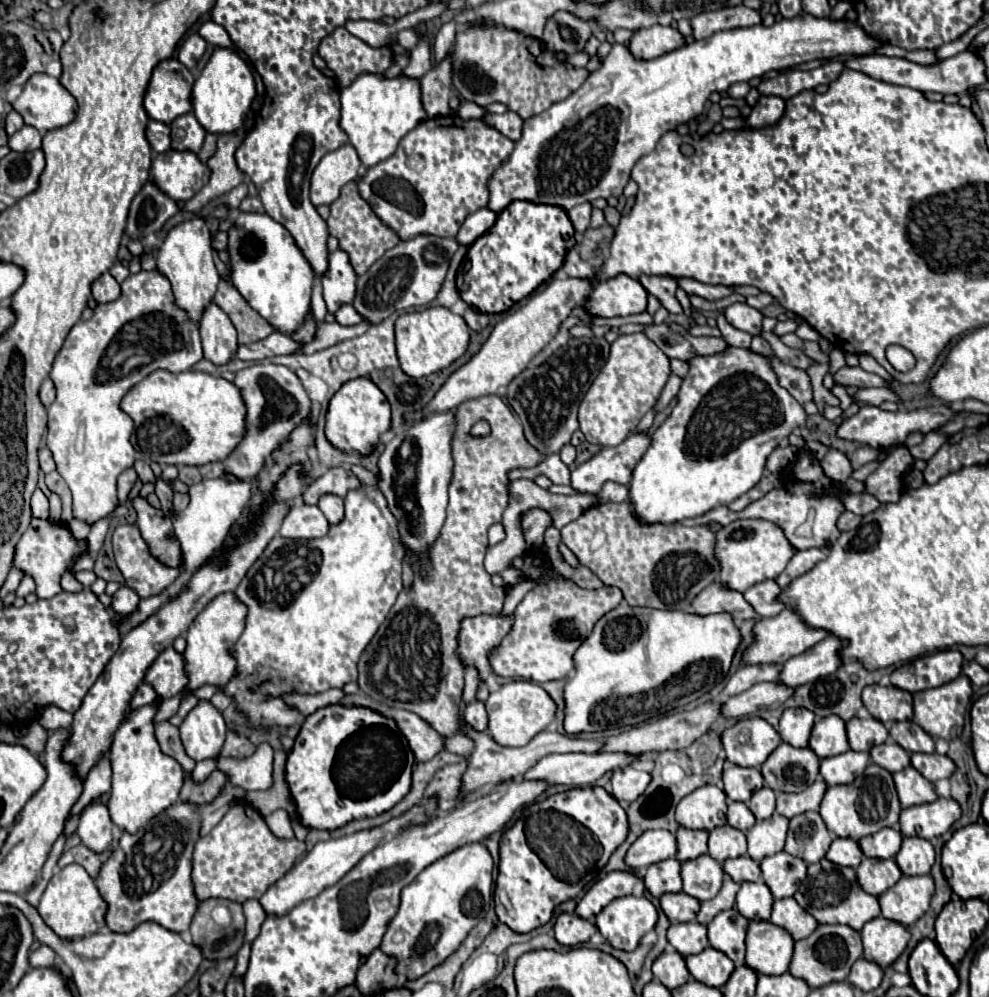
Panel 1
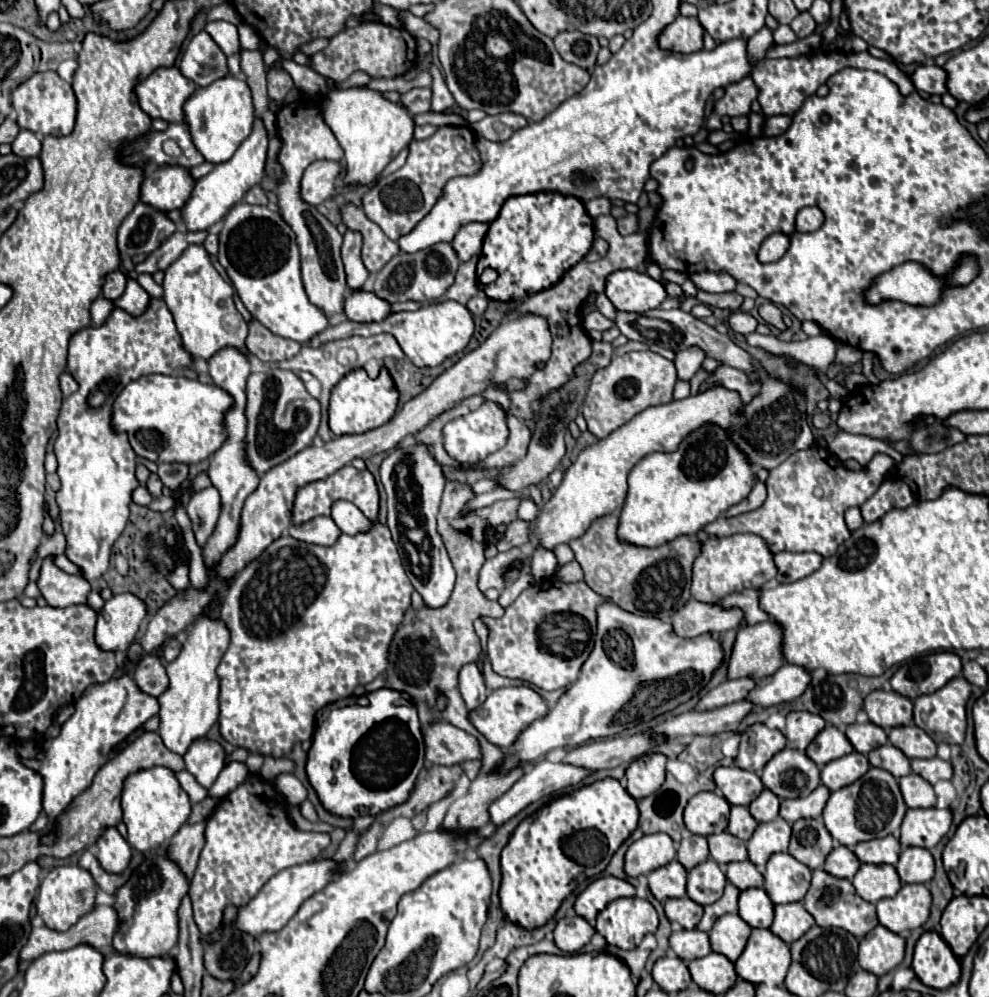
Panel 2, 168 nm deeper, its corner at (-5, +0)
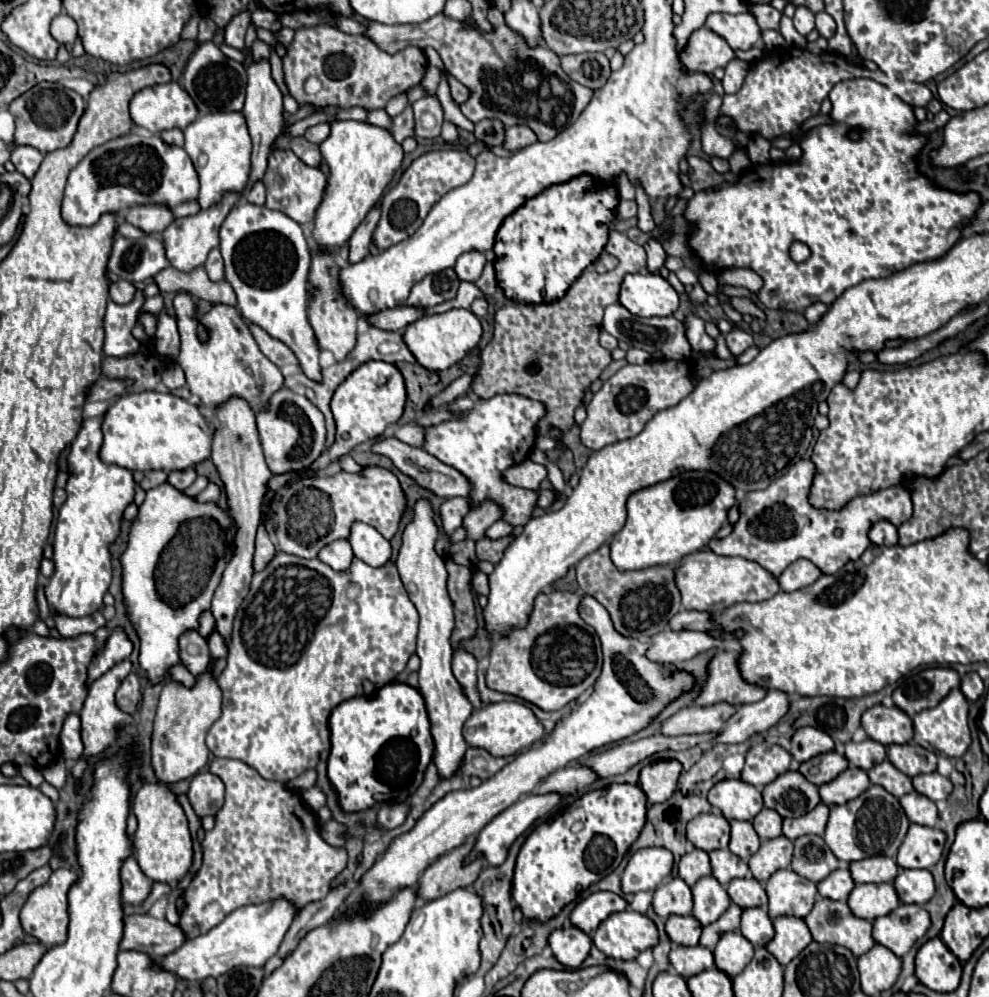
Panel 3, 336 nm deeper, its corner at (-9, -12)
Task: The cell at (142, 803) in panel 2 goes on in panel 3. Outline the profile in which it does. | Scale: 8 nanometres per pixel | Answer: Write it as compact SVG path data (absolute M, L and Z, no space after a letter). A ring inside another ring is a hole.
M142 784L134 796L132 812L138 818L138 830L134 834L134 858L142 872L154 882L178 882L186 876L194 862L194 844L188 830L188 820L176 794L162 784Z

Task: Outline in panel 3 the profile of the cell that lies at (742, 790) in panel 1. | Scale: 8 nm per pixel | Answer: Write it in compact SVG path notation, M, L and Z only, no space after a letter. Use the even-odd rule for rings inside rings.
M722 780L722 782L718 782L708 792L708 802L714 808L718 808L726 820L748 820L750 822L764 808L762 794L754 786L750 786L748 782L742 782L742 780Z

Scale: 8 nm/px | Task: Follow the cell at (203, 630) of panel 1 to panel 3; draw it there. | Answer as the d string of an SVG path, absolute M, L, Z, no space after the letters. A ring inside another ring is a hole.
M218 660L214 664L214 674L210 672L204 672L198 680L196 680L196 686L194 688L184 688L180 682L168 682L164 684L162 688L162 694L160 694L160 704L158 704L158 712L156 712L154 719L154 726L152 732L152 745L151 745L151 764L154 768L154 774L156 774L156 782L162 784L162 786L168 786L168 784L176 784L180 780L186 780L186 778L192 778L194 774L198 774L206 764L208 764L208 748L206 748L206 734L210 730L210 726L220 718L220 700L222 700L222 692L218 688L218 674L224 670L226 666L226 660Z

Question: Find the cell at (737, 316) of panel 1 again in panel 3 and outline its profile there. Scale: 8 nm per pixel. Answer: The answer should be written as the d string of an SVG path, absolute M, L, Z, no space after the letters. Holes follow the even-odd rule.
M734 328L732 332L726 334L726 346L728 350L732 352L732 356L740 356L746 348L750 348L754 342L752 342L752 336L748 332L742 332L738 328Z

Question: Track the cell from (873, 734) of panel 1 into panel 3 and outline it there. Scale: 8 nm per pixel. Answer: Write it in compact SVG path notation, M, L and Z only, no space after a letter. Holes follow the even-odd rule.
M859 727L852 739L846 743L844 756L852 766L858 766L868 772L872 766L886 760L886 748L876 740L870 740L864 729Z

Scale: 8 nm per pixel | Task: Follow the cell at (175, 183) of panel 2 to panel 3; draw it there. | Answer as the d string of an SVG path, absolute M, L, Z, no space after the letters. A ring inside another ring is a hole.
M134 206L126 212L126 222L144 234L160 234L174 220L166 206Z

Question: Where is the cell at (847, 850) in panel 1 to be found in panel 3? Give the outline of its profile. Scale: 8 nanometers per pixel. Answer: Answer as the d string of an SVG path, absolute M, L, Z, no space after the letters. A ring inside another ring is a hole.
M838 868L828 878L818 882L818 894L828 900L846 902L852 888L854 888L854 880L850 878L850 872L846 868Z

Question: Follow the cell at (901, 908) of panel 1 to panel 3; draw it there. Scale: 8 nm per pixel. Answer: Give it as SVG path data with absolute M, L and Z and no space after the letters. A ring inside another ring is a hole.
M900 904L890 914L874 920L872 938L892 950L896 956L904 956L916 940L920 940L930 928L930 916L918 904Z

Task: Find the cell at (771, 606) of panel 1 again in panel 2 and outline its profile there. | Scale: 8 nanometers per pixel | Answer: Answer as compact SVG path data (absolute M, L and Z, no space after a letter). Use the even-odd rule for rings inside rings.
M748 588L748 590L742 590L742 592L734 592L726 598L720 600L720 604L724 608L732 608L732 606L738 606L744 610L744 624L758 624L758 622L764 622L770 618L770 614L766 614L762 608L760 608L760 602L758 602L758 590L756 588Z

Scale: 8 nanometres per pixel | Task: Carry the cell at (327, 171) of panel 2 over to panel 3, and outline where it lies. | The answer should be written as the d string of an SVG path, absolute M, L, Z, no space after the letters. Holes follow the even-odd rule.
M276 150L268 158L268 170L264 174L266 186L266 206L270 210L286 212L298 224L308 224L314 220L314 212L322 200L326 188L326 176L320 168L306 166L294 152L290 150Z

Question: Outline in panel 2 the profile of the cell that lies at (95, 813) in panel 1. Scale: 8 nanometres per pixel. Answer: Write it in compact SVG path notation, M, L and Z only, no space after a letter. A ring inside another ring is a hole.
M110 826L110 830L104 830L100 834L96 848L98 848L96 858L106 872L120 874L130 862L130 848L128 848L126 840L120 836L120 832L112 826Z

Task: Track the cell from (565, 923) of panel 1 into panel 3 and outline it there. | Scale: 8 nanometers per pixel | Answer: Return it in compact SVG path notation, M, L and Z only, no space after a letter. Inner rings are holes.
M574 926L554 930L548 936L548 944L550 944L556 960L566 968L578 968L586 960L588 952L592 948L590 936Z

